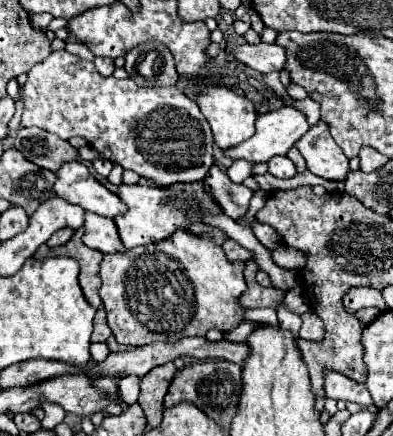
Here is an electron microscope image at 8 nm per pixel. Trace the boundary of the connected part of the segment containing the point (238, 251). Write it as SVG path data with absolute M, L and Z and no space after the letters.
M225 240L221 248L225 250L225 256L227 256L231 262L233 262L233 260L243 260L243 262L253 260L253 252L245 250L245 248L243 248L241 244L237 244L235 240Z

